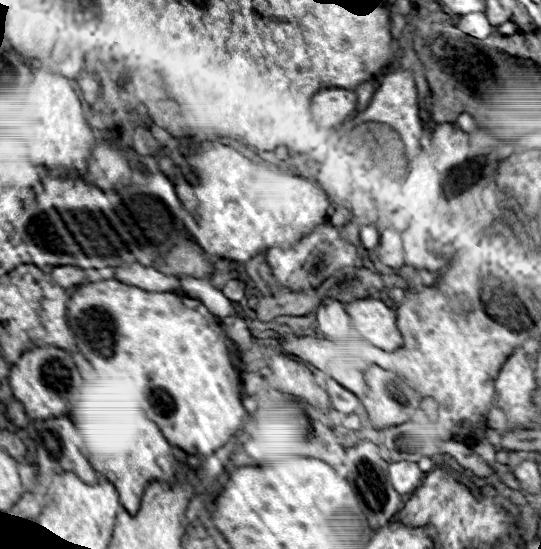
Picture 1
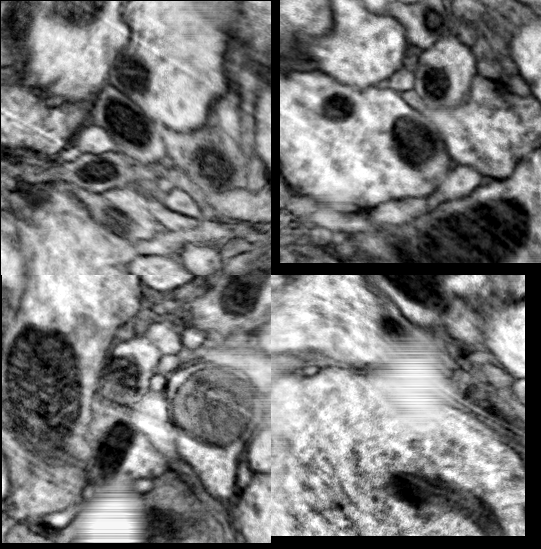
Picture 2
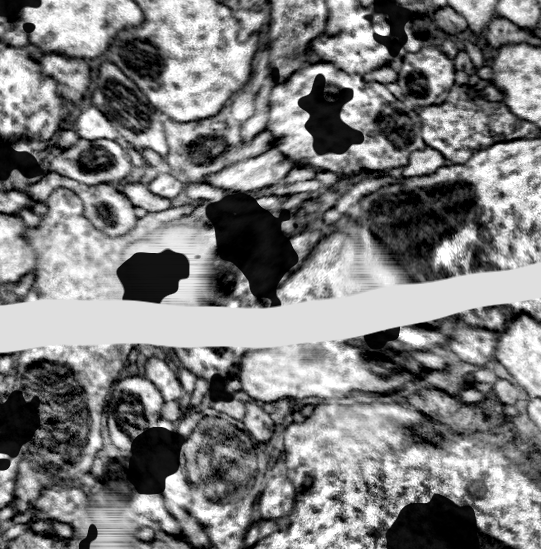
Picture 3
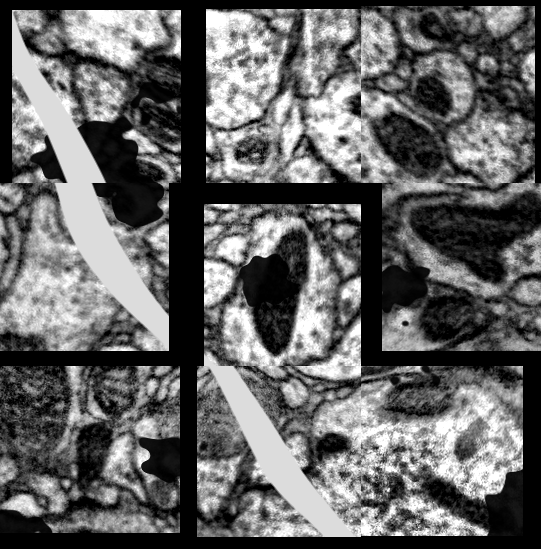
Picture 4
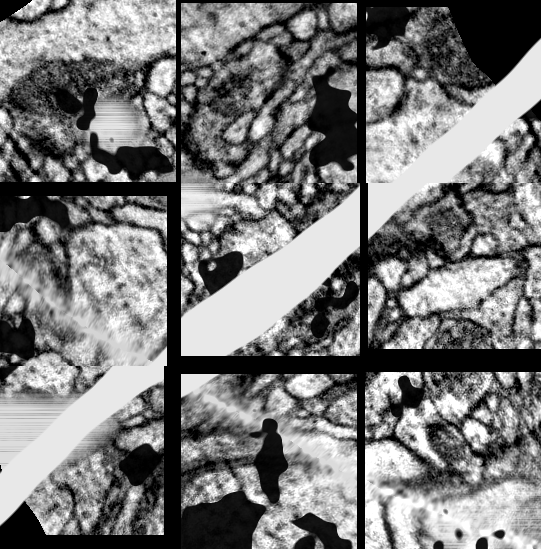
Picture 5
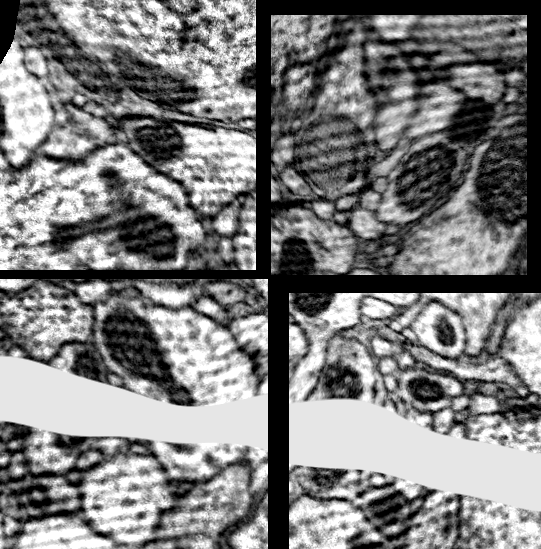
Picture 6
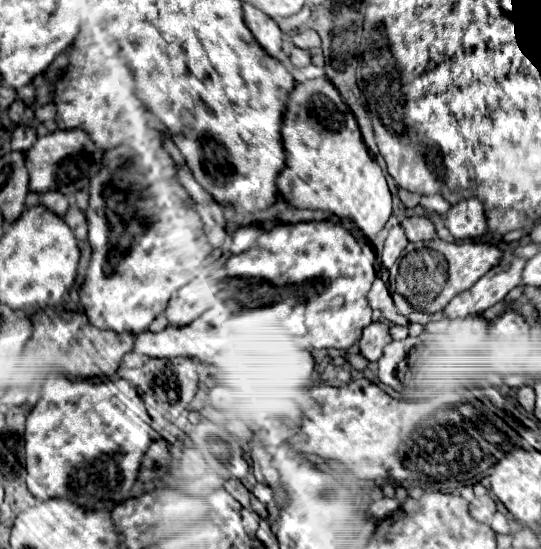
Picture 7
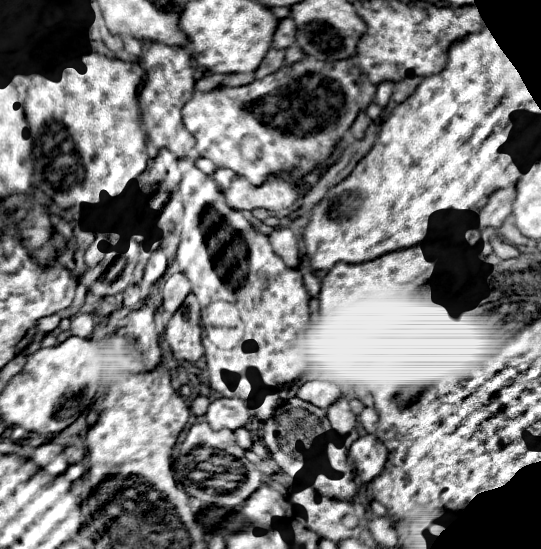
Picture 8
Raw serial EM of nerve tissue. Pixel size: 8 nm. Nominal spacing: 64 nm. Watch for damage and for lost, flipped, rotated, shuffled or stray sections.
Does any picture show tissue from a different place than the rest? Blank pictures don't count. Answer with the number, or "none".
5

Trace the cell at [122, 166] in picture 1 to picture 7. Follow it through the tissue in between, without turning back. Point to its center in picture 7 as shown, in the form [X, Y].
[263, 26]

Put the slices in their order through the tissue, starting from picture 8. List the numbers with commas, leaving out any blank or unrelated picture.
8, 7, 6, 4, 3, 2, 1

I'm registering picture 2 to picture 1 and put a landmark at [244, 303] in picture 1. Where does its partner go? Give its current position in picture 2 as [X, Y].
[304, 230]

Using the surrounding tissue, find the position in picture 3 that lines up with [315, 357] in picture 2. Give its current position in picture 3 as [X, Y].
[305, 394]

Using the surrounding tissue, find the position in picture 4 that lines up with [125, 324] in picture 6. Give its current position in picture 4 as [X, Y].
[419, 161]

